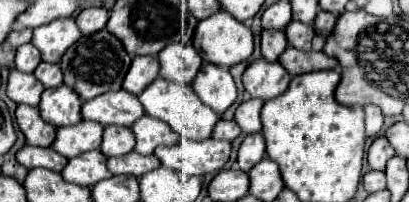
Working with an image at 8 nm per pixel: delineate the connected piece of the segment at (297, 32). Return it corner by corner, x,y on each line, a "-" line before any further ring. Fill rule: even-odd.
291,21
285,27
285,35
287,35
287,41
291,47
301,49
301,51
311,51
311,39
315,37
315,31
311,25

